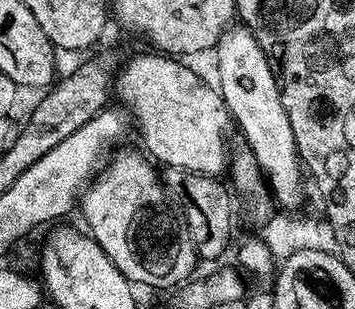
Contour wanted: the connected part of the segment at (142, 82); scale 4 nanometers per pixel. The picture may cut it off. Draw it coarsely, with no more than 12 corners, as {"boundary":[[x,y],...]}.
{"boundary":[[165,54],[134,56],[112,89],[167,169],[221,177],[230,112]]}

